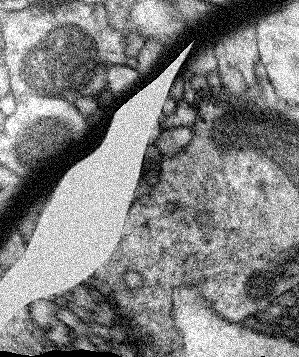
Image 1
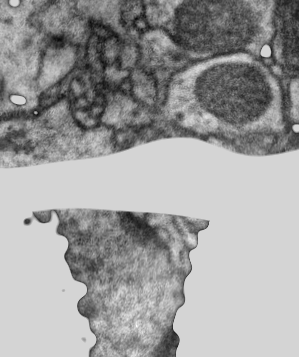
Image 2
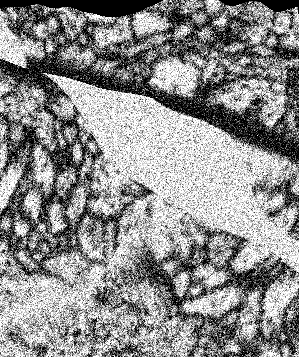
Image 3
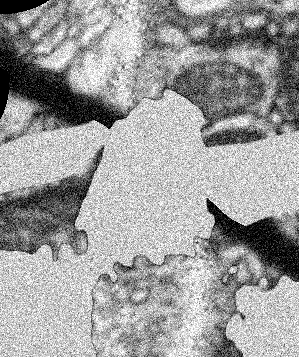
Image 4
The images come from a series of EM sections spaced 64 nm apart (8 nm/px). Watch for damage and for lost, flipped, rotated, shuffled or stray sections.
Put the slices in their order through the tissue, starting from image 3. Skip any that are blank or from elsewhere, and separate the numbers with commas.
3, 2, 4, 1

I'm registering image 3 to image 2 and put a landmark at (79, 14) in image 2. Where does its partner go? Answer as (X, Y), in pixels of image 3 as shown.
(42, 111)

